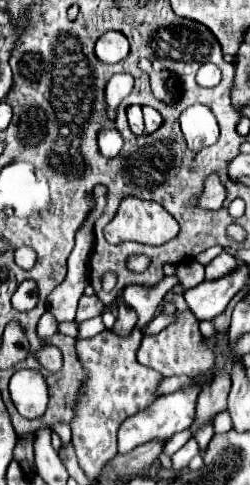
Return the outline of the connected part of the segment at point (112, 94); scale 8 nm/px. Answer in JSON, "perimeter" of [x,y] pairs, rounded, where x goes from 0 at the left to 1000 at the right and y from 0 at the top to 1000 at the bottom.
{"perimeter":[[[460,151],[428,179],[420,179],[420,200],[428,200],[428,216],[436,216],[436,245],[460,245],[460,225],[476,221],[476,212],[532,188],[532,155],[524,151]]]}

